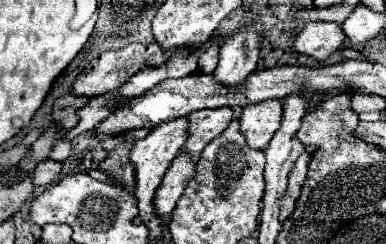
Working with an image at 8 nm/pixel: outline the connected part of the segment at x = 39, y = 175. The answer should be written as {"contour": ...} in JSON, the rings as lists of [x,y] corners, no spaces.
{"contour":[[[54,160],[40,162],[34,170],[34,178],[32,178],[34,186],[50,186],[54,180],[58,180],[60,168],[62,168],[62,164],[54,162]]]}

